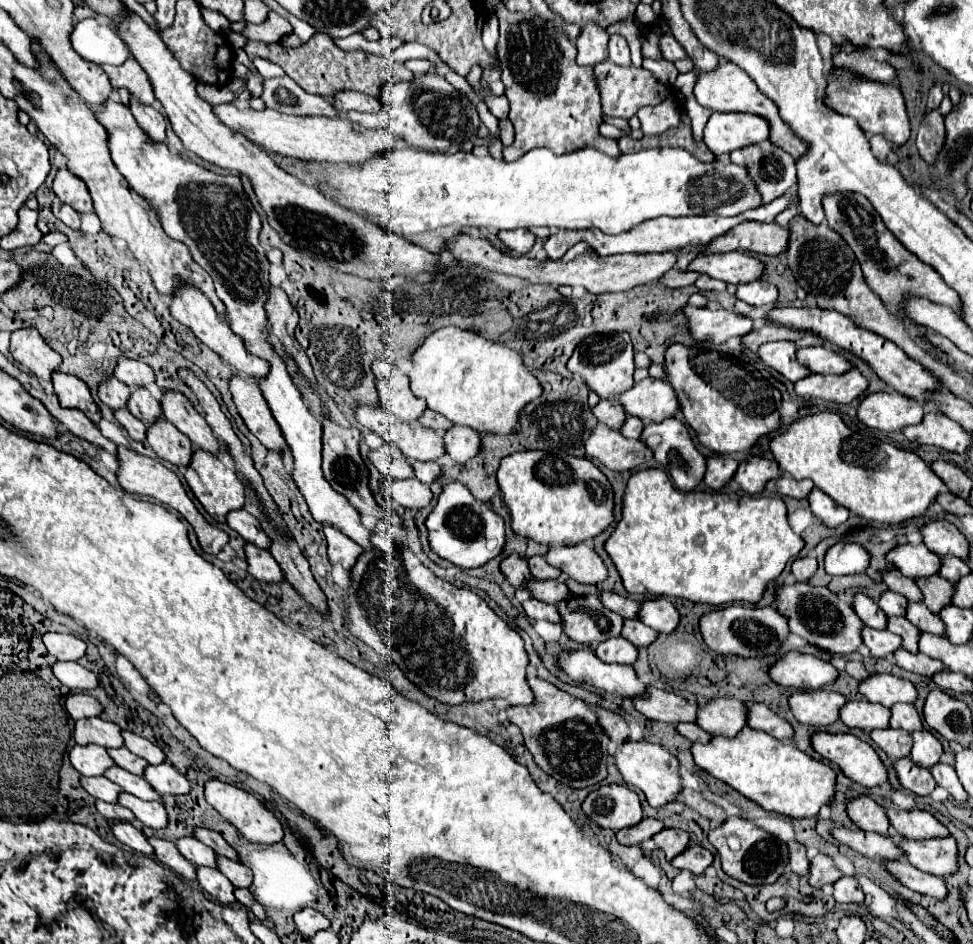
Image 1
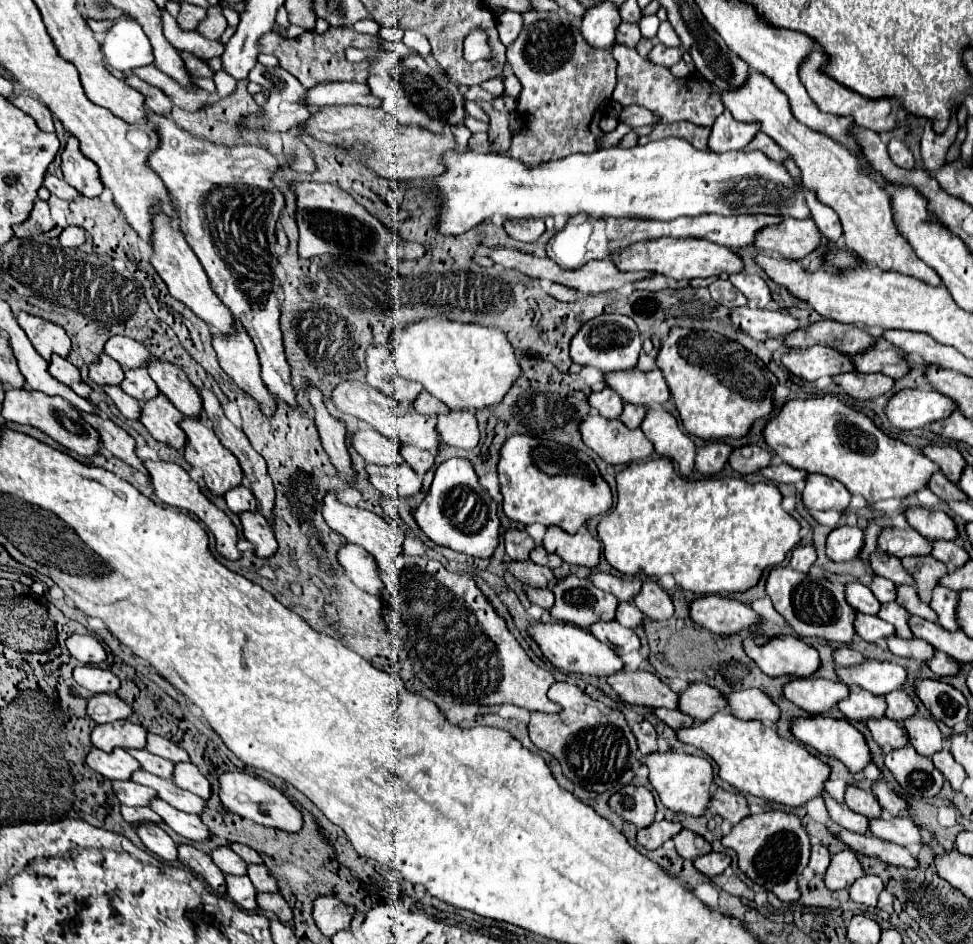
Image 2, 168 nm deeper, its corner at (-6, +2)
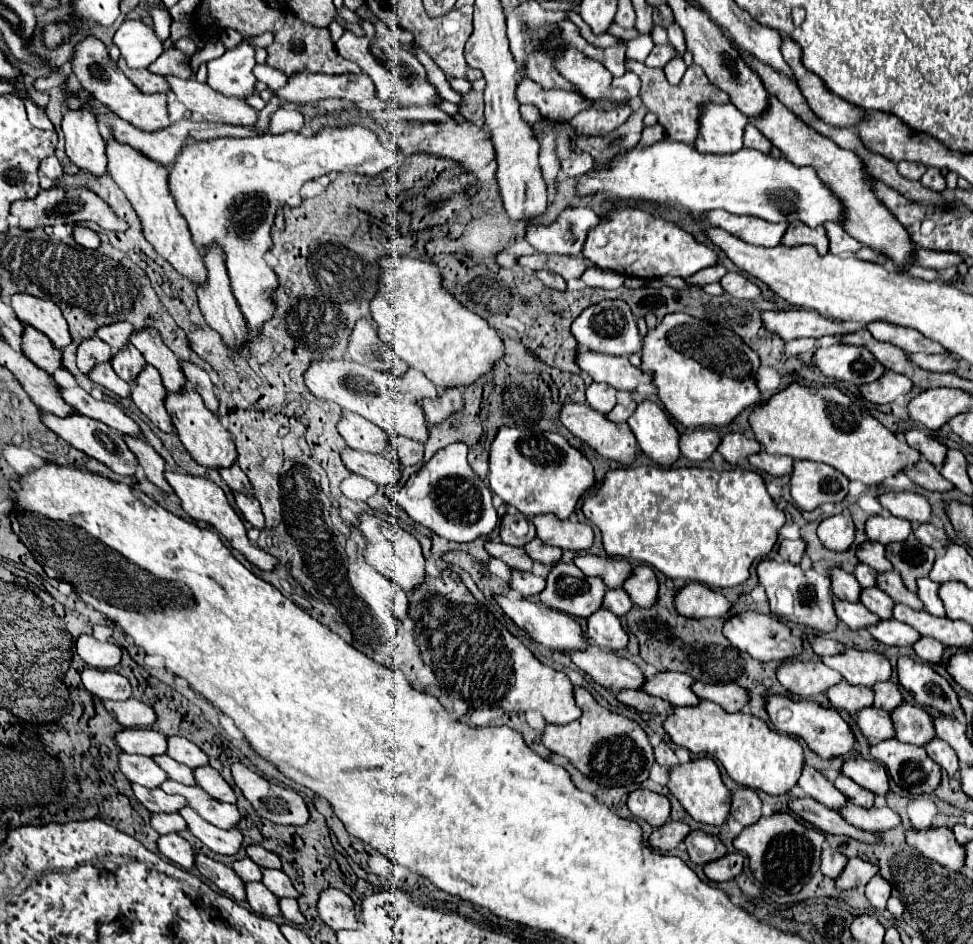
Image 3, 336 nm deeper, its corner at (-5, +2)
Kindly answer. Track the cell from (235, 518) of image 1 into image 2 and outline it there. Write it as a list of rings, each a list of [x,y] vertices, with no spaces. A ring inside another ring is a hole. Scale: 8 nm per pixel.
[[[247,482],[231,488],[231,490],[225,494],[225,500],[227,500],[227,506],[229,506],[235,514],[241,514],[243,510],[257,510],[255,496],[253,496],[253,492],[249,490]]]

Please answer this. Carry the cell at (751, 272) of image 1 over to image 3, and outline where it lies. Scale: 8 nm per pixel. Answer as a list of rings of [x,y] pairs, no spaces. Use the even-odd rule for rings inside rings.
[[[638,208],[616,210],[610,214],[610,218],[602,218],[602,222],[594,226],[594,230],[590,230],[582,254],[598,268],[610,268],[618,274],[644,280],[664,276],[690,278],[698,270],[718,264],[716,252],[710,250],[706,244],[696,242],[692,234],[680,230],[672,222],[652,218],[648,212],[642,212]]]

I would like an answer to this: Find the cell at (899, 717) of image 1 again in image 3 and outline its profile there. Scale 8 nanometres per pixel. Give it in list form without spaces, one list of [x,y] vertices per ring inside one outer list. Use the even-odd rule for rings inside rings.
[[[878,682],[874,686],[874,694],[876,694],[874,706],[882,708],[886,712],[890,712],[902,704],[902,694],[894,682]]]

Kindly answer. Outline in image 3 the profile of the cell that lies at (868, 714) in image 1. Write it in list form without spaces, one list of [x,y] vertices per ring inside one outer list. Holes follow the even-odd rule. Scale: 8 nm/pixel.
[[[840,682],[828,690],[828,698],[834,708],[846,710],[850,716],[856,716],[858,710],[874,704],[874,692],[866,686],[852,686],[848,682]]]

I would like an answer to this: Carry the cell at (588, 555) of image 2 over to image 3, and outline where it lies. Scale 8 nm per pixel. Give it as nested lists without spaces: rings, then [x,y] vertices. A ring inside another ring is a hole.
[[[542,514],[532,518],[538,538],[544,544],[558,546],[562,550],[574,550],[574,552],[588,552],[594,544],[594,532],[588,524],[564,520],[560,522],[554,518],[554,514]]]

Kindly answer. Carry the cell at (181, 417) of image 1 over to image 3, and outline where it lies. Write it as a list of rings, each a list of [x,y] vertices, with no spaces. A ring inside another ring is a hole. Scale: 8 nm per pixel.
[[[140,330],[140,332],[134,332],[130,342],[142,352],[144,360],[154,366],[160,376],[162,376],[162,382],[166,386],[168,392],[182,392],[182,388],[186,386],[186,376],[182,374],[182,366],[178,362],[178,358],[174,356],[174,352],[170,352],[160,334],[156,330]]]

